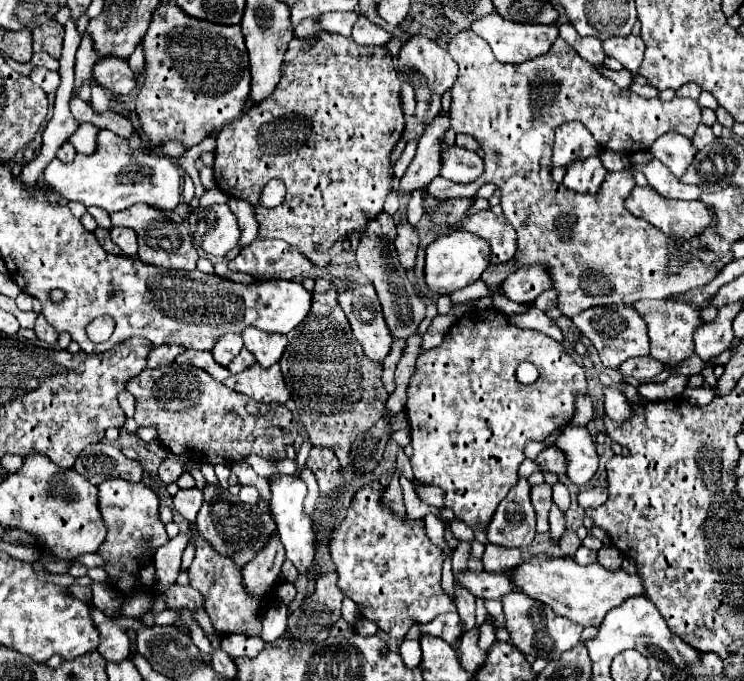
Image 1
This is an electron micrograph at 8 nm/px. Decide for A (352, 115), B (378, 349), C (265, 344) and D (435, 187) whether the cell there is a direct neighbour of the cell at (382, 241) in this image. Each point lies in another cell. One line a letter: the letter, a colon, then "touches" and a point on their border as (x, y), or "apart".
A: touches (369, 221)
B: touches (381, 310)
C: apart
D: apart

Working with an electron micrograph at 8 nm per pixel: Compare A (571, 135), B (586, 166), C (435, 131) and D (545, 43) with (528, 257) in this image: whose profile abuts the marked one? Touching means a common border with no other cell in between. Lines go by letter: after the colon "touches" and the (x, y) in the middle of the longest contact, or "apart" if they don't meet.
A: touches (585, 128)
B: touches (585, 193)
C: touches (448, 120)
D: touches (492, 52)

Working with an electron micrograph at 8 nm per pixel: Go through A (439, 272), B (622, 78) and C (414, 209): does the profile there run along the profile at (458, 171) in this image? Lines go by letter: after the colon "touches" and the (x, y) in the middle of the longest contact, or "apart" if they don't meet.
A: apart
B: apart
C: apart

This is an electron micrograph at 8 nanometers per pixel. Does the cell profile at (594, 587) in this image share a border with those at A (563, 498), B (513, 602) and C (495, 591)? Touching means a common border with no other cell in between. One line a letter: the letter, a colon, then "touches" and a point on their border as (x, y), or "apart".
A: apart
B: touches (550, 607)
C: touches (510, 579)

